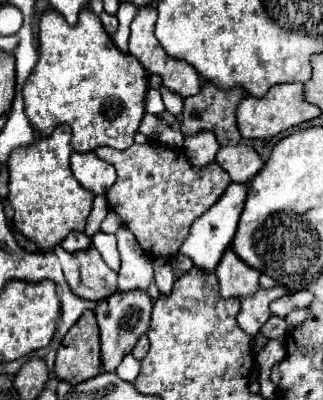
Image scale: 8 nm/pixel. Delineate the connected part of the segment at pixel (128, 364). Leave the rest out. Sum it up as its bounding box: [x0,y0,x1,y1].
[116,354,140,382]

